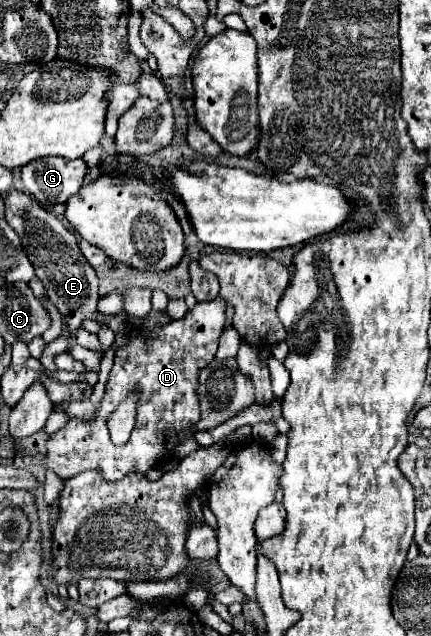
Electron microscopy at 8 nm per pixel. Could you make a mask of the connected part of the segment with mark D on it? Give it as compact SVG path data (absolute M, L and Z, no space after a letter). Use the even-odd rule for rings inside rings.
M214 298L210 302L198 302L186 312L184 318L172 320L162 328L146 330L126 324L122 332L116 332L116 340L112 344L114 366L106 382L104 398L100 400L90 422L70 418L64 428L50 434L46 442L44 468L64 480L74 478L84 470L100 470L102 478L116 482L132 472L146 474L154 468L154 464L168 460L174 446L178 446L182 438L194 436L192 426L200 418L196 398L198 372L216 356L218 338L226 320L224 308L226 302L222 298ZM134 392L140 394L136 406L136 426L130 440L122 448L114 448L106 420L116 410L116 404Z

